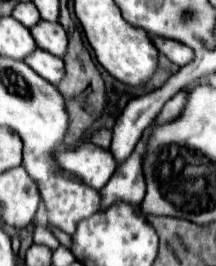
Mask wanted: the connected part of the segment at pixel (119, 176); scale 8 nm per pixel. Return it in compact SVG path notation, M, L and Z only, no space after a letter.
M150 130L144 132L132 156L116 168L108 184L100 190L100 210L108 208L108 204L116 204L116 200L128 200L128 204L140 204L146 194L146 182L142 176L142 154L148 142Z

